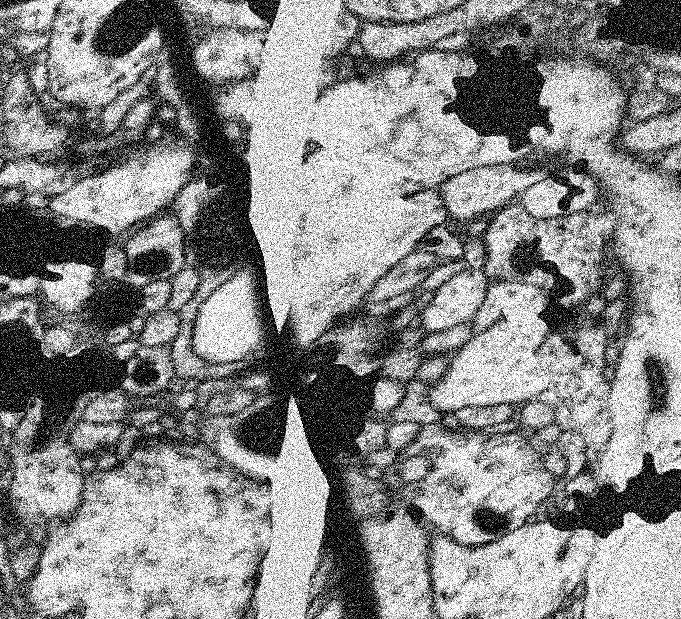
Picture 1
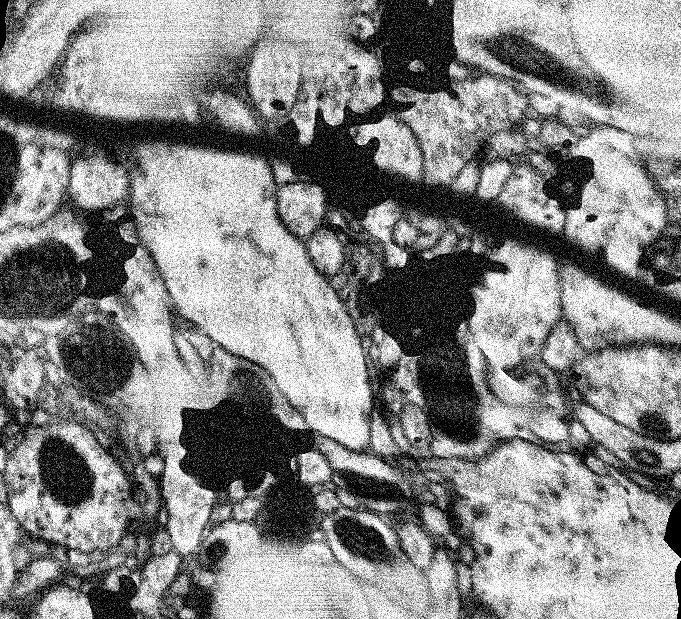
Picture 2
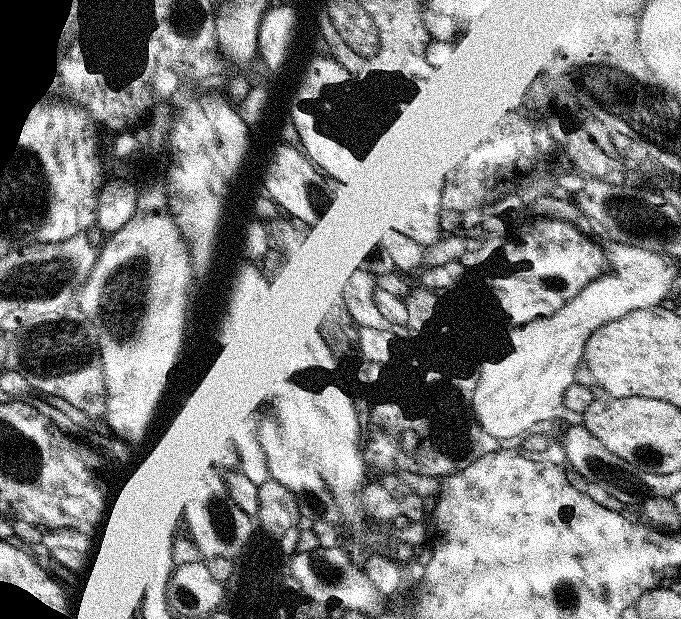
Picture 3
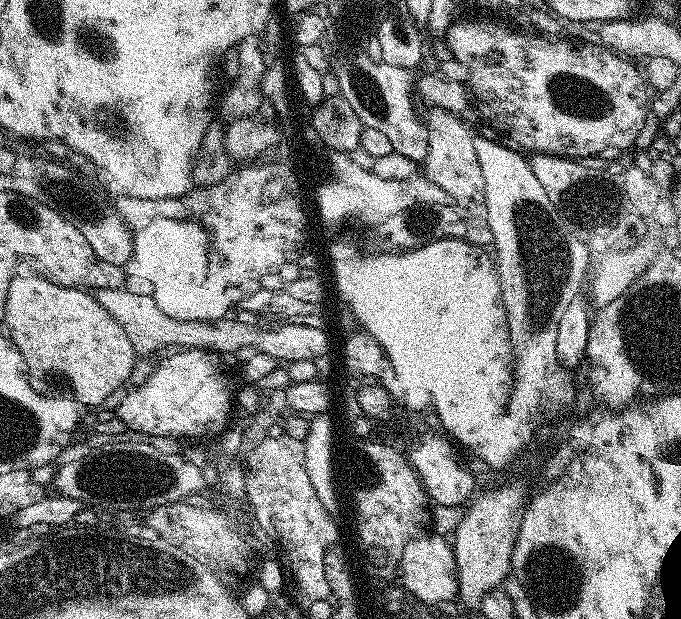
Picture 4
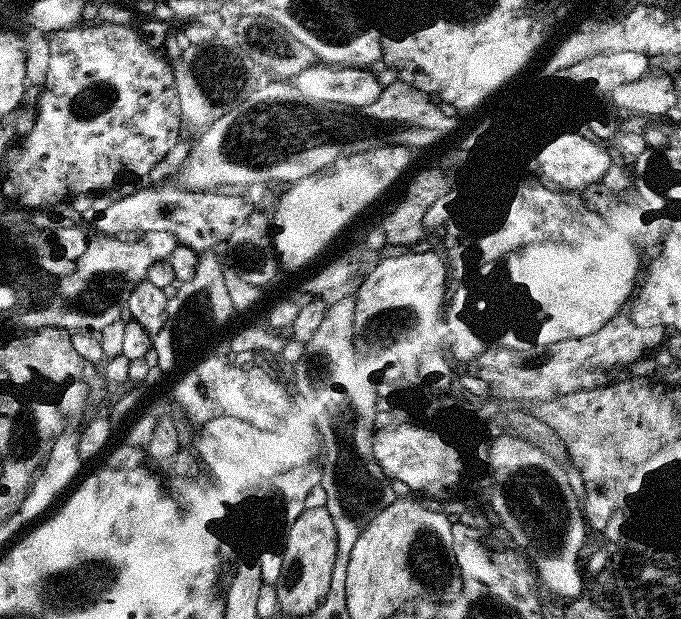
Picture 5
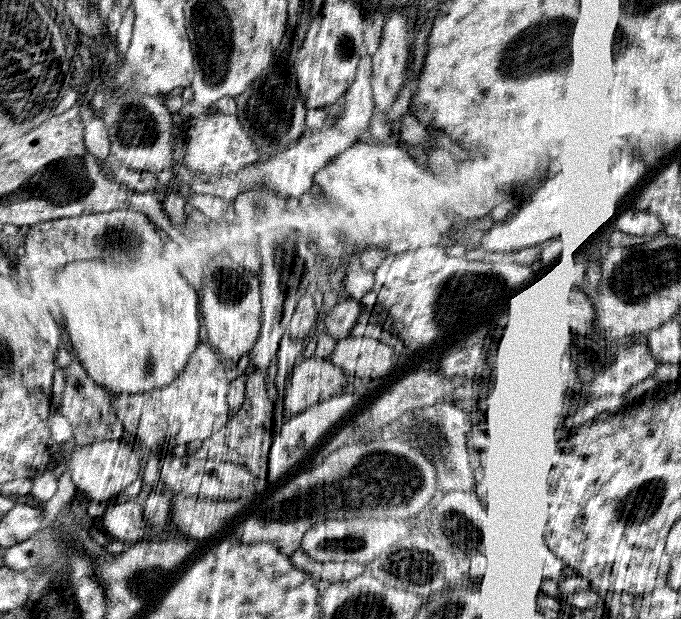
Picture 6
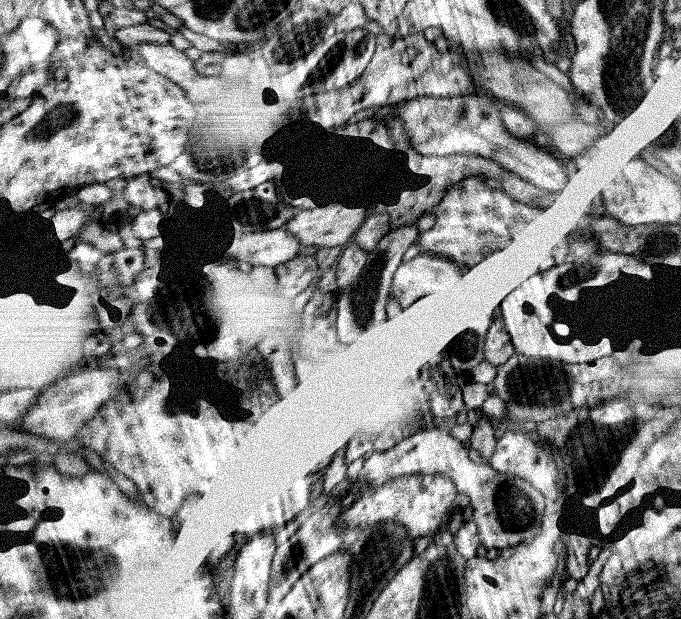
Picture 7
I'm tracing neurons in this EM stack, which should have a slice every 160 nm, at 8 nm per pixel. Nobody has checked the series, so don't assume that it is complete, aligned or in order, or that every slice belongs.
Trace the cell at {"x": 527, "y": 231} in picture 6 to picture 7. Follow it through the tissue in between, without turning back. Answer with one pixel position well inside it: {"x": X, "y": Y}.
{"x": 63, "y": 409}

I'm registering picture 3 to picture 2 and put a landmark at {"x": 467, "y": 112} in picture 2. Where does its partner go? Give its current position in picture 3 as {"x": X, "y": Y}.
{"x": 494, "y": 145}

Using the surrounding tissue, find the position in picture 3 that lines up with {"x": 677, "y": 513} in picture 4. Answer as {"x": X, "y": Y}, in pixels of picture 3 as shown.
{"x": 69, "y": 58}

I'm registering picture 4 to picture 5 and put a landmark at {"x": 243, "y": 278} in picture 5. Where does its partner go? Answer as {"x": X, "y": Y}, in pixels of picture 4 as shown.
{"x": 397, "y": 231}

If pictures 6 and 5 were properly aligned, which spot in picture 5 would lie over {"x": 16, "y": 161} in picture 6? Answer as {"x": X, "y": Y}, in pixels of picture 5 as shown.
{"x": 650, "y": 459}

